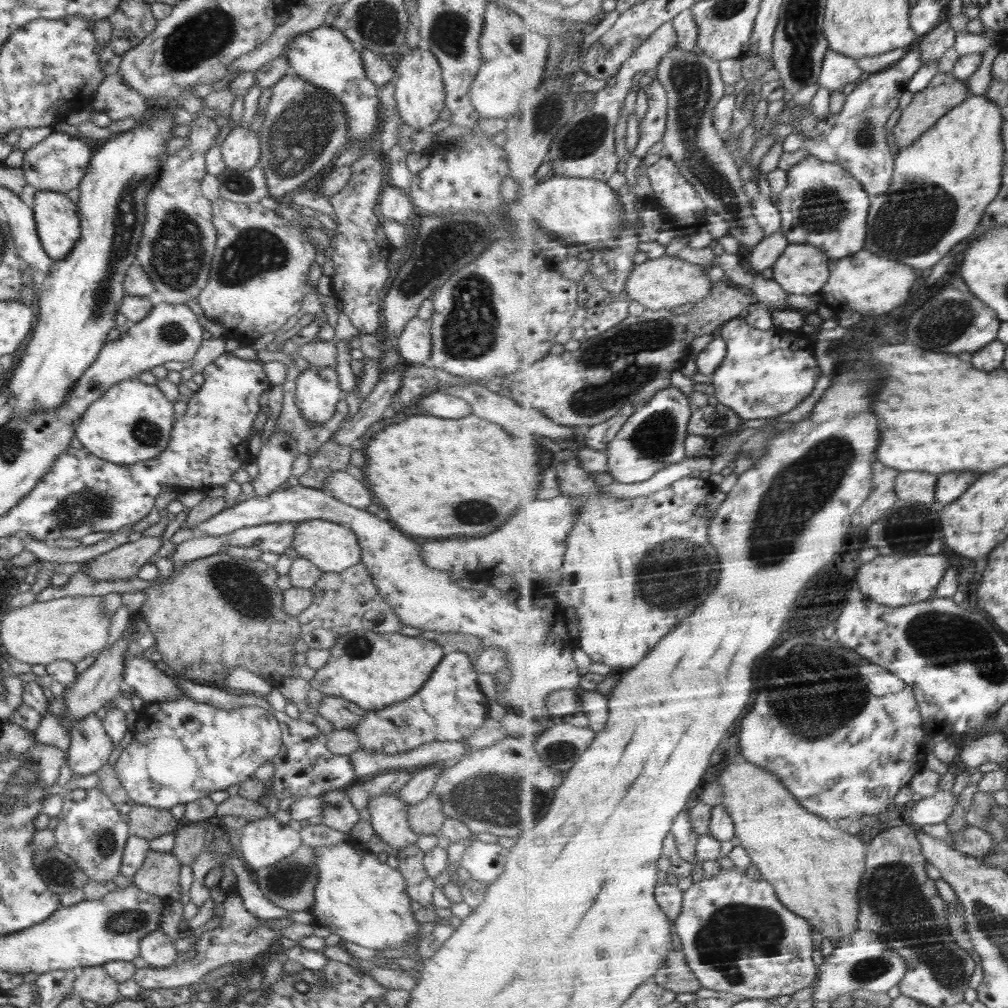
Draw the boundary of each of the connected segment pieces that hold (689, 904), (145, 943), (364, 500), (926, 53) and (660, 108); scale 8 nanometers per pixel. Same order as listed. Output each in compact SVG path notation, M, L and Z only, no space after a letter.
M737 867L730 870L724 869L719 876L699 881L685 891L683 915L676 921L675 929L683 941L682 950L686 954L690 967L693 968L693 971L706 988L718 992L731 992L738 996L745 996L748 999L770 999L774 996L777 998L779 996L792 997L796 992L800 992L808 986L813 986L814 980L818 978L818 968L816 968L814 956L812 956L814 950L817 950L817 947L814 946L814 928L810 926L808 918L796 914L796 912L788 909L784 902L780 902L779 894L776 894L776 892L776 886L772 885L772 882L763 878L752 880L752 878L746 876L746 871L739 870Z
M161 929L140 940L139 954L145 963L154 968L166 968L179 962L173 939L164 934Z
M334 471L326 479L325 490L330 496L354 508L365 510L375 502L364 481L358 481L345 471Z
M946 18L938 28L923 36L923 41L920 43L923 66L939 62L942 56L957 43L957 33Z
M656 76L654 81L646 87L650 101L650 110L639 125L639 142L633 154L641 159L648 156L648 152L665 140L669 121L669 94L668 89Z

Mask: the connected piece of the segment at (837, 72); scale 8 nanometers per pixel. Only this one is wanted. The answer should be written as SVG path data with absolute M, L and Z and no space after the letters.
M831 48L818 83L830 90L843 90L848 84L861 83L868 75L858 62L858 59Z

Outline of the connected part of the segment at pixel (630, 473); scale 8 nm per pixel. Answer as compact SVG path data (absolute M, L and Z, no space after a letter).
M672 385L655 399L640 407L626 422L617 438L609 445L610 472L613 482L640 483L653 479L666 468L687 460L688 428L692 418L692 404L684 392Z

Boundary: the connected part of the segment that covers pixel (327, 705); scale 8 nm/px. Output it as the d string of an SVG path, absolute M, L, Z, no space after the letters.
M323 695L317 708L318 714L326 718L335 729L350 729L364 716L365 710L354 702L332 695Z

